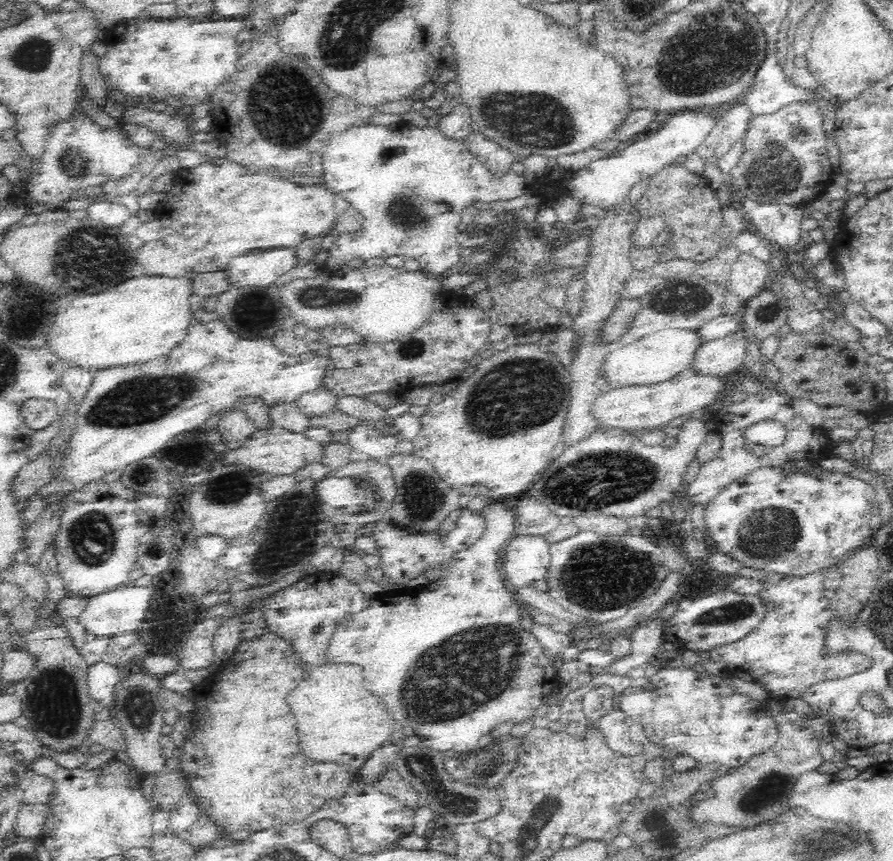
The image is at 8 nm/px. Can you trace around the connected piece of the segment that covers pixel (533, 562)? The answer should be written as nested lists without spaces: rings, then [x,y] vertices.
[[[514,535],[501,553],[502,562],[500,562],[500,570],[506,576],[509,588],[513,591],[525,587],[530,590],[530,584],[537,580],[545,578],[546,571],[549,565],[550,553],[549,543],[551,539],[545,536],[530,536],[530,535]]]

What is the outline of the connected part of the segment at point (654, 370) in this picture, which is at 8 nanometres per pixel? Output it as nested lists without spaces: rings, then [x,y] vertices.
[[[660,330],[658,333],[642,338],[634,344],[621,344],[618,350],[612,350],[602,364],[602,376],[610,388],[616,386],[650,386],[671,380],[680,372],[689,370],[694,354],[702,343],[696,332],[690,330]]]

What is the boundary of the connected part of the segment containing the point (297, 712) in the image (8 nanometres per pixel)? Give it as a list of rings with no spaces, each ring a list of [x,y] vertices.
[[[324,664],[314,668],[290,694],[286,694],[300,736],[300,750],[316,762],[336,762],[358,775],[370,755],[390,740],[392,720],[384,706],[364,688],[362,668]]]

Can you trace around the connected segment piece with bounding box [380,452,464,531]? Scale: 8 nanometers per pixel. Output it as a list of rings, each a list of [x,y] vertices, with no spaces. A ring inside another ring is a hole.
[[[392,454],[388,458],[380,461],[383,465],[390,467],[391,477],[395,482],[396,495],[394,506],[388,512],[390,518],[396,518],[396,522],[412,529],[424,529],[424,531],[434,530],[438,524],[444,522],[444,518],[454,512],[458,506],[462,506],[464,500],[449,484],[442,482],[432,464],[424,458],[419,458],[412,454]]]

